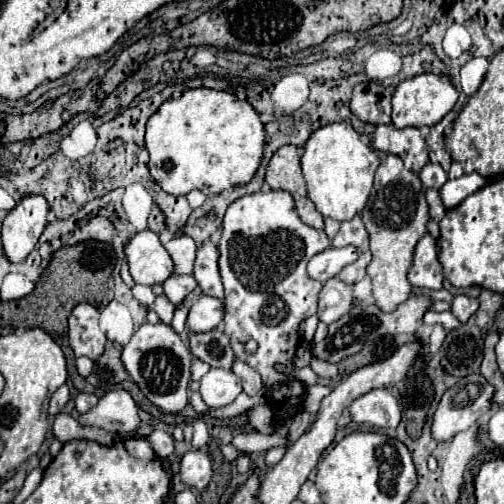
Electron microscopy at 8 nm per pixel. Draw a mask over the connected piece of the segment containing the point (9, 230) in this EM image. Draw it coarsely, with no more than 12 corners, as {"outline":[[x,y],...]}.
{"outline":[[25,196],[3,220],[3,250],[21,262],[47,226],[49,204]]}

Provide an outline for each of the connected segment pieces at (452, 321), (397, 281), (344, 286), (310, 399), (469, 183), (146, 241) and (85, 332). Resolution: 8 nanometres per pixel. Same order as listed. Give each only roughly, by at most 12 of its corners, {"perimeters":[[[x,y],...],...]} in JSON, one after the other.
{"perimeters":[[[433,312],[433,324],[445,330],[461,326],[451,312]],[[387,156],[361,212],[375,306],[411,296],[407,272],[427,234],[419,176]],[[337,276],[319,292],[317,316],[331,324],[353,308],[353,286]],[[309,386],[303,392],[303,408],[317,414],[321,400],[331,394],[327,386]],[[479,174],[447,180],[439,190],[451,210],[487,184]],[[149,228],[129,238],[125,258],[137,284],[173,274],[169,252]],[[79,304],[69,316],[75,356],[97,360],[105,348],[99,310]]]}

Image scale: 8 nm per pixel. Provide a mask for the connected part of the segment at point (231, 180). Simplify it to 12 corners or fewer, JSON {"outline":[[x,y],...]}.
{"outline":[[195,88],[147,122],[149,172],[167,194],[247,184],[259,114]]}

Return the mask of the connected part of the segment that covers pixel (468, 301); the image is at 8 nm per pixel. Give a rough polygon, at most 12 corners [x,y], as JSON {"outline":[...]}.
{"outline":[[455,296],[451,312],[467,322],[477,310],[479,300]]}

